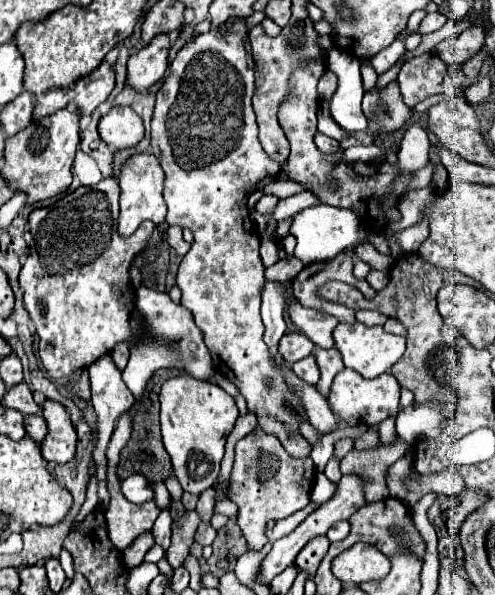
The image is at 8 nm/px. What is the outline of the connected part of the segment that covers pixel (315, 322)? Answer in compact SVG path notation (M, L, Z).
M291 300L289 318L319 348L331 348L333 346L331 332L339 324L337 318L331 318L331 316L321 314L317 310L311 310L311 308L303 308L295 300Z

